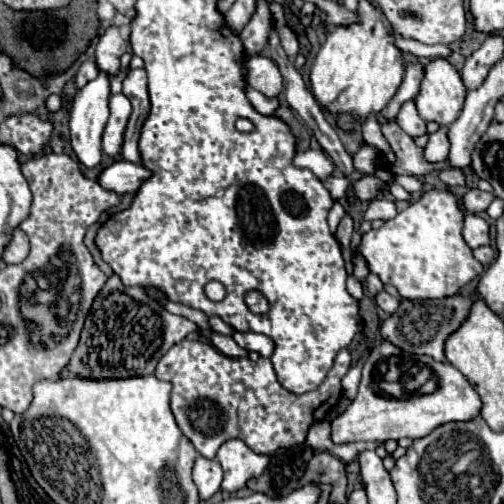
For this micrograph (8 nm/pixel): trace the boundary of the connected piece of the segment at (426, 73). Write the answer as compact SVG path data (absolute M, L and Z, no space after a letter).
M445 58L431 60L423 70L419 94L415 98L419 116L437 124L453 124L465 102L461 74Z

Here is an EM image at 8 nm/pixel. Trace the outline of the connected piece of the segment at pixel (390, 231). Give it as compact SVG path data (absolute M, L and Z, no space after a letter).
M445 190L423 192L423 196L401 210L393 220L387 220L379 230L369 230L363 234L359 244L359 254L365 258L369 272L377 274L383 284L391 284L407 300L435 300L443 296L453 296L461 286L483 274L483 264L473 256L473 250L465 244L461 236L463 214L453 194Z

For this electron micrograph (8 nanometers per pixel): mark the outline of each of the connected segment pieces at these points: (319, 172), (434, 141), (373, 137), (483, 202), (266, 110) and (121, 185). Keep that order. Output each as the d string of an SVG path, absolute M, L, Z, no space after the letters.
M307 150L307 152L299 152L293 160L295 166L299 168L309 168L315 176L319 176L321 180L329 178L335 170L335 164L331 162L331 158L323 152L323 150Z
M439 126L437 132L429 136L429 142L425 146L425 158L429 162L441 162L449 156L449 138L445 136L449 126Z
M371 116L360 123L363 140L366 144L382 152L388 163L393 162L395 154L381 133L380 123L376 116Z
M469 190L465 196L463 196L463 202L461 202L461 208L465 214L481 214L487 210L487 206L491 204L495 196L489 194L489 192L481 192L481 190Z
M247 86L245 90L247 90L247 96L249 96L251 104L257 108L257 112L261 112L261 114L273 114L277 110L277 106L279 106L279 100L277 98L267 98L265 94L257 92L251 86Z
M117 160L111 166L107 166L105 170L101 170L101 174L97 176L97 182L117 194L133 194L139 190L139 186L151 176L151 172L147 168L143 168L141 164L131 164L125 160Z

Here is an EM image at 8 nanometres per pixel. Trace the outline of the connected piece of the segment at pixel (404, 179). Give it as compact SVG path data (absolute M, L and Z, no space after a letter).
M399 176L397 182L399 182L405 190L409 190L409 192L421 192L421 190L423 190L421 180L415 178L415 176Z

